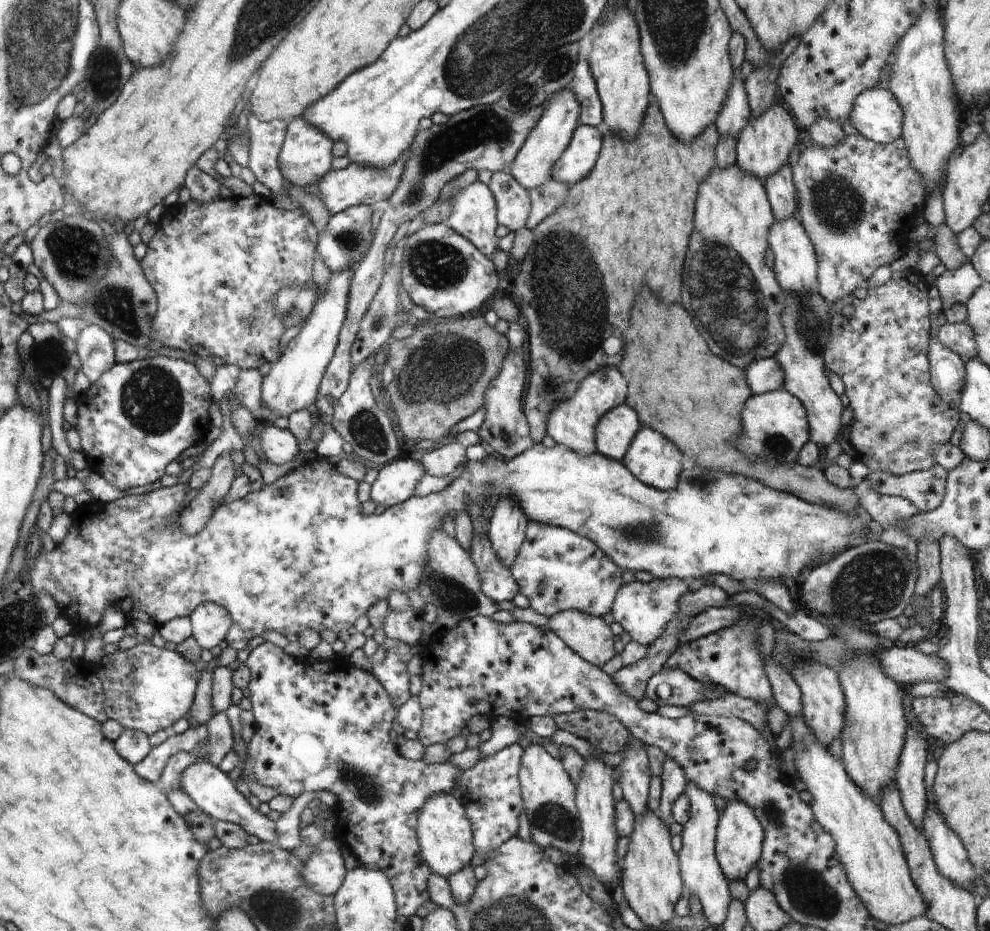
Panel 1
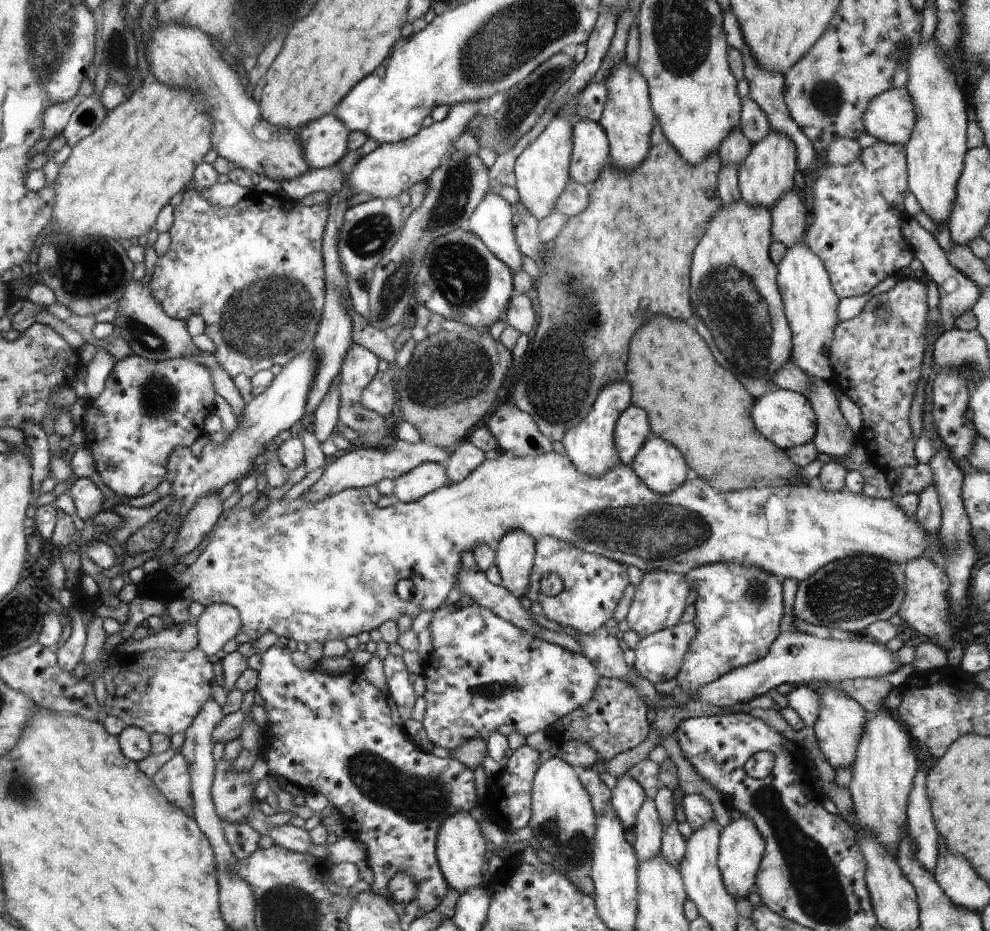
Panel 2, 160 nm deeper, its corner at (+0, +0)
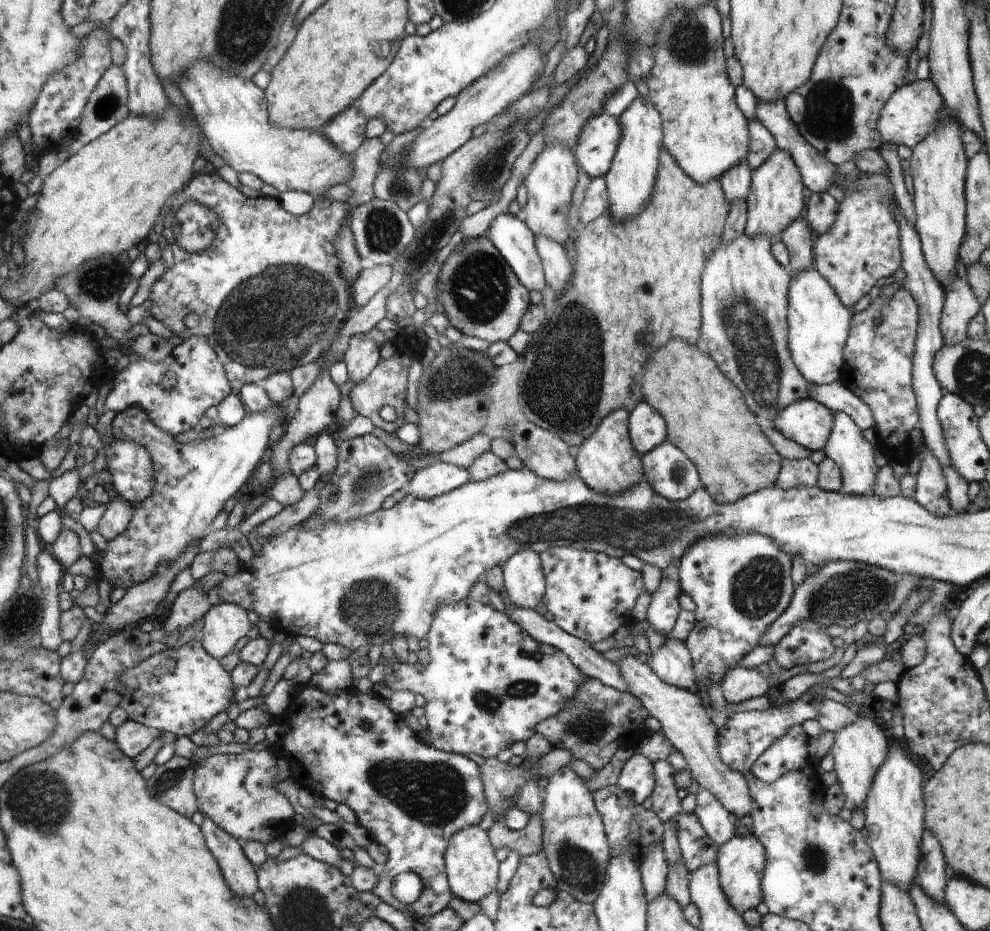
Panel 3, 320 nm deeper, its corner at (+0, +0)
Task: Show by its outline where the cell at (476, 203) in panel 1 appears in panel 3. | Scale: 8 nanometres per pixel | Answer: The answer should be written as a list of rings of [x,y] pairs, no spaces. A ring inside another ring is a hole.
[[[504,213],[491,222],[490,240],[530,290],[542,292],[547,280],[535,243],[536,234],[520,217]]]

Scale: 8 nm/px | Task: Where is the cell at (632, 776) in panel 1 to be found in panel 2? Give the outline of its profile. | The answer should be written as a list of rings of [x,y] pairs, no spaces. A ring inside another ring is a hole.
[[[648,798],[644,801],[632,828],[636,835],[633,848],[636,850],[638,860],[644,863],[656,857],[657,853],[661,852],[663,826],[654,801]]]

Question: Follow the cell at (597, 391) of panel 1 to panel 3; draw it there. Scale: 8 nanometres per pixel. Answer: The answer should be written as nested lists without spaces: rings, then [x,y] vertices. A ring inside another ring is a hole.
[[[619,409],[603,420],[600,427],[579,446],[579,454],[575,458],[577,474],[591,489],[607,495],[622,495],[636,487],[644,478],[642,455],[635,449],[629,432],[629,410]]]

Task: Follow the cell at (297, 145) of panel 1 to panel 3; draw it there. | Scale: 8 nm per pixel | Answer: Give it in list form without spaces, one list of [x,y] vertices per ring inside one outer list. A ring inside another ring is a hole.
[[[357,104],[342,111],[332,121],[322,127],[322,134],[333,142],[342,152],[352,155],[366,140],[366,124],[369,118]]]

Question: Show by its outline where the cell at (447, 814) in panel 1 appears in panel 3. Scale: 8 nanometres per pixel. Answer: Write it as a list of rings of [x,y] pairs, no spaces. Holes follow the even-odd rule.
[[[478,825],[465,827],[451,839],[451,846],[445,856],[449,887],[453,896],[468,902],[478,902],[486,894],[496,888],[498,882],[498,860],[494,856],[494,847],[486,832],[482,832]]]

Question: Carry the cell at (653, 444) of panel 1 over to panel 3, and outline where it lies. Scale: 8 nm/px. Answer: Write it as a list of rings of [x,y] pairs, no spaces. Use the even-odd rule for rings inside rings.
[[[667,440],[642,456],[642,462],[644,480],[667,499],[683,501],[702,486],[693,461]]]

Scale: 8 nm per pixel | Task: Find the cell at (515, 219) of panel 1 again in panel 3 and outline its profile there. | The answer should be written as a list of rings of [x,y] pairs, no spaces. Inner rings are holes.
[[[535,236],[537,251],[541,256],[545,276],[556,296],[569,287],[574,268],[561,244],[546,237]]]

